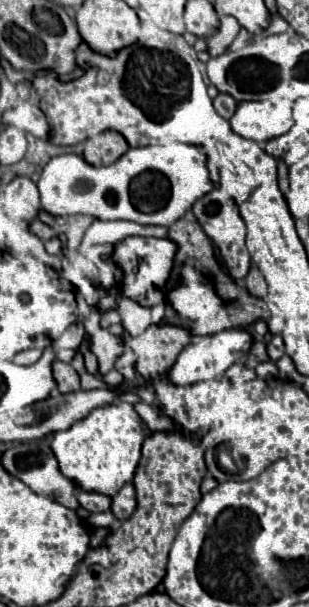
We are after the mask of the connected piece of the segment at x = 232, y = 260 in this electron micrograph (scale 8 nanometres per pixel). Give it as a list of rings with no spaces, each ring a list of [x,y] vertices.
[[[219,188],[211,190],[209,194],[205,194],[203,198],[199,198],[195,204],[193,204],[193,214],[197,218],[197,222],[201,224],[201,228],[205,230],[205,234],[215,242],[215,246],[219,248],[227,268],[229,268],[229,274],[235,278],[235,280],[241,280],[243,276],[247,276],[249,268],[251,266],[250,254],[246,248],[246,225],[243,222],[243,218],[239,216],[239,210],[237,206],[233,204],[233,200],[221,192]]]

